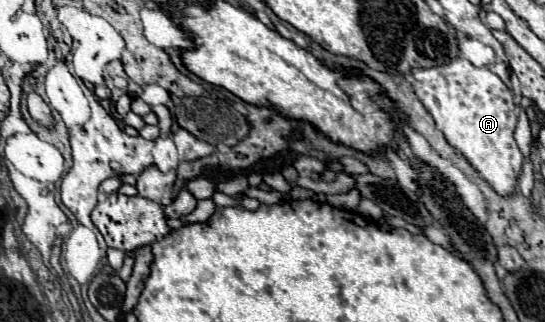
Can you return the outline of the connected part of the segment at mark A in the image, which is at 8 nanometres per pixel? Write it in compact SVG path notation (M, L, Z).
M457 58L445 66L413 68L413 90L431 112L437 128L445 138L473 164L473 168L493 186L495 192L507 196L517 188L517 172L523 154L513 140L517 116L513 110L513 92L487 68L477 68L465 58Z

